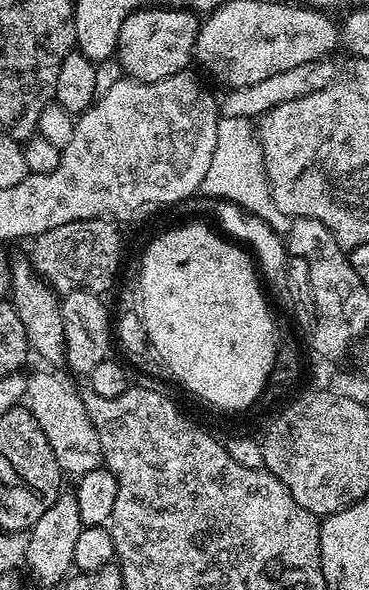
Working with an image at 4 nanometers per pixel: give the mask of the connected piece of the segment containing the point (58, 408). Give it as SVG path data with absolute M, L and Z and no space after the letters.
M46 371L50 373L29 374L26 380L25 404L30 409L32 415L40 425L42 431L51 441L52 450L55 451L56 459L59 460L59 466L63 474L81 475L99 468L103 464L102 448L100 447L100 435L96 435L96 427L82 402L82 393L74 390L64 378L58 374L58 371Z

